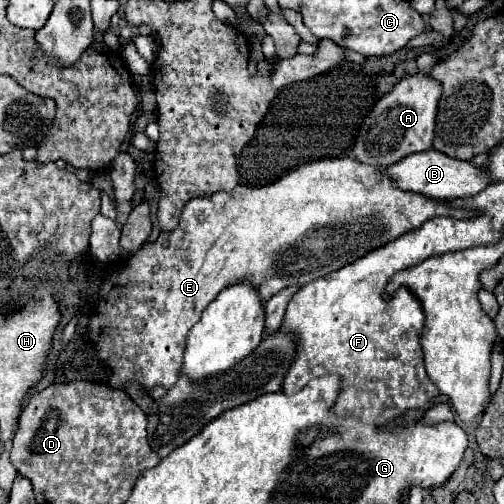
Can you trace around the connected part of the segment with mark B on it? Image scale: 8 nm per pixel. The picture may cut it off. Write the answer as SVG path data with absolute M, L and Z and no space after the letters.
M434 148L426 150L426 152L414 152L414 154L398 160L398 162L382 168L382 174L386 174L402 190L418 192L418 194L424 194L428 198L440 198L440 200L474 196L490 182L490 176L482 174L472 164L462 162L462 160L454 160L454 158L434 150Z

